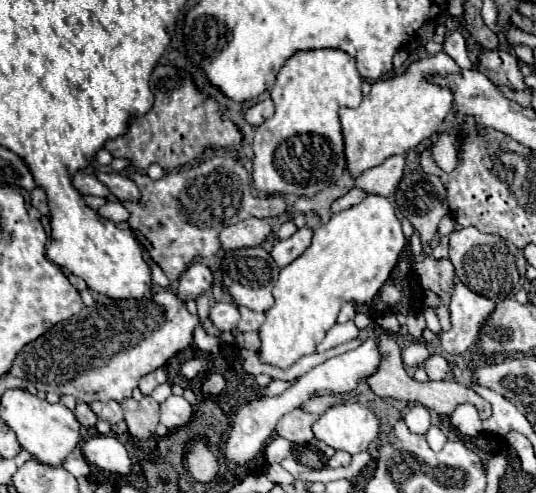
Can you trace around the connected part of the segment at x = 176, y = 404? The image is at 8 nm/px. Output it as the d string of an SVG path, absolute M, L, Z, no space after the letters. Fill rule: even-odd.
M172 394L170 398L166 398L166 402L160 404L160 422L170 430L188 424L190 418L192 418L192 406L188 400L184 400L184 396Z

